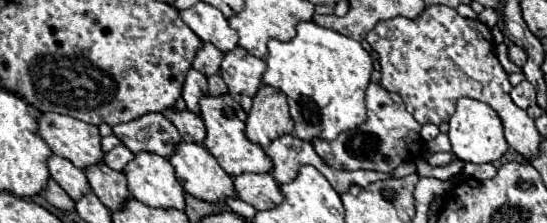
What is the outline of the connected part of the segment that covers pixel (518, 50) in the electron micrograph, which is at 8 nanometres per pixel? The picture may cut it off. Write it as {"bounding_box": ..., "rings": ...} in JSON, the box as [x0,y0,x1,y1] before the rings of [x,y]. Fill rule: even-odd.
{"bounding_box":[509,45,527,67],"rings":[[[509,45],[509,59],[511,59],[517,67],[523,67],[523,65],[525,65],[525,61],[527,61],[527,53],[523,51],[523,47]]]}

